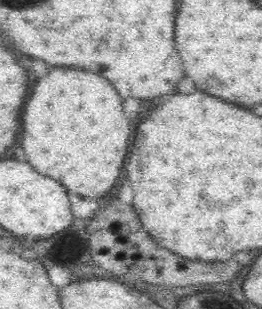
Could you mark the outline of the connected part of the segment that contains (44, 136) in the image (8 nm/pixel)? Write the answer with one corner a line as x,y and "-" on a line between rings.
55,67
41,77
23,109
21,147
35,171
61,182
68,194
100,200
109,191
128,157
131,123
121,111
121,97
105,77
85,69

